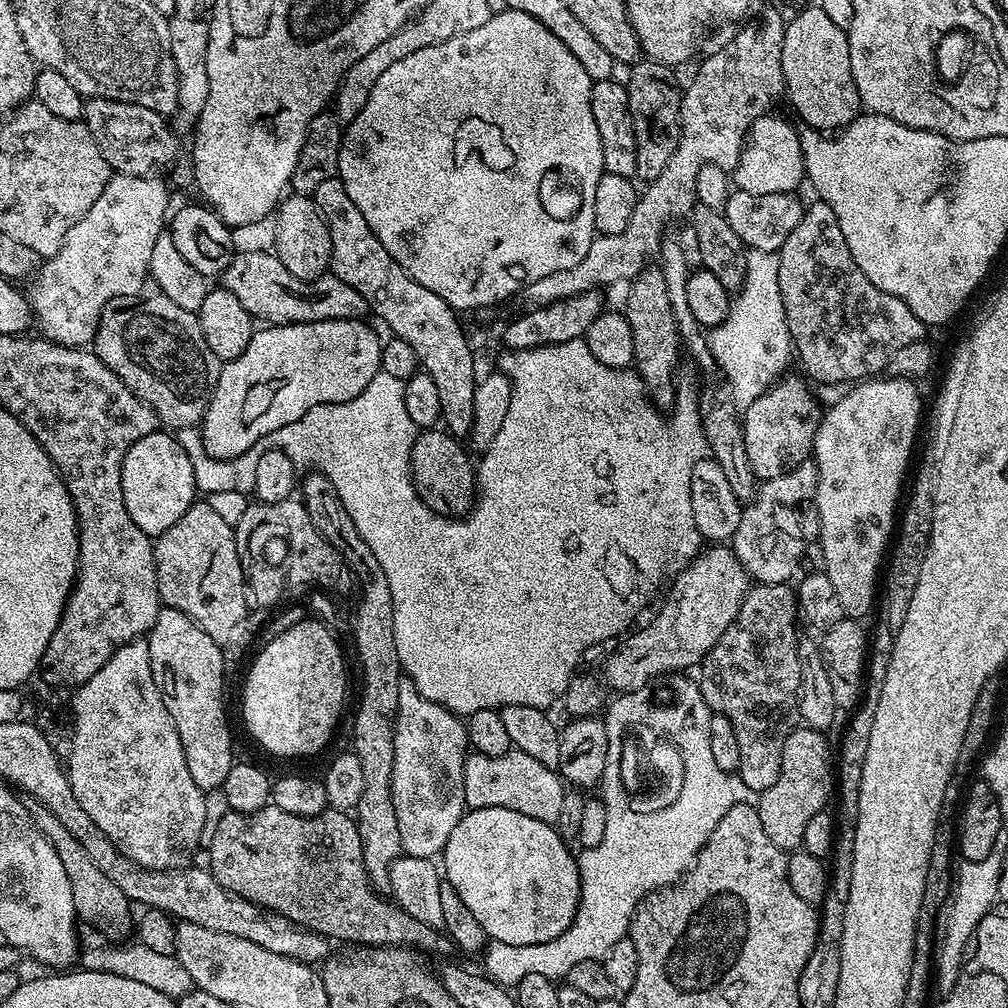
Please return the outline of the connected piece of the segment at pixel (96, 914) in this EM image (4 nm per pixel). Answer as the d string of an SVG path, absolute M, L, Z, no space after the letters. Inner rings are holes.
M29 795L23 797L23 802L34 826L38 826L38 830L42 830L42 834L52 843L62 866L66 869L66 878L70 878L70 894L74 894L77 917L81 921L89 920L102 935L109 936L109 941L116 942L127 937L124 935L131 933L134 928L134 908L126 894L122 894L122 890L118 890L118 886L114 886L114 882L110 882L110 878L106 878L106 874L102 874L102 870L94 866L93 860L86 855L86 850L82 850L79 842L71 836L70 830L66 830L66 826L62 826L62 822L54 818L54 814L45 804L38 802L36 796Z

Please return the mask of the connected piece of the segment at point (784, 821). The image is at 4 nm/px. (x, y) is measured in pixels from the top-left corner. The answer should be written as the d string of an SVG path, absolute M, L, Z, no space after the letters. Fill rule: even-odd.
M797 726L790 738L786 738L778 782L760 793L760 802L755 805L758 818L762 818L762 830L766 830L770 842L786 854L803 845L810 818L825 811L829 807L828 799L832 800L834 796L834 748L828 745L824 736L827 735L821 729Z

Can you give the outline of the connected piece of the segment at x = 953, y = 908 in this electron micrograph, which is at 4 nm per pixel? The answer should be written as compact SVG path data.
M996 854L987 856L986 859L978 862L961 863L959 868L954 876L954 899L946 908L948 921L945 924L943 921L942 935L938 940L938 951L934 956L934 980L937 985L940 983L941 993L944 994L951 992L958 982L966 963L966 953L969 951L970 941L975 937L976 928L982 922L982 918L987 916L993 907L996 888L1002 879L1001 857Z

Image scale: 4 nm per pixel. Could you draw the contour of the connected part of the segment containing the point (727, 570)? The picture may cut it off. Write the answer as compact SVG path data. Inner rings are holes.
M728 546L705 547L675 580L668 605L657 614L656 620L636 633L625 635L624 645L605 658L602 679L611 691L613 688L613 693L639 692L647 689L648 682L662 672L676 674L703 664L708 651L734 622L750 587L748 571Z

